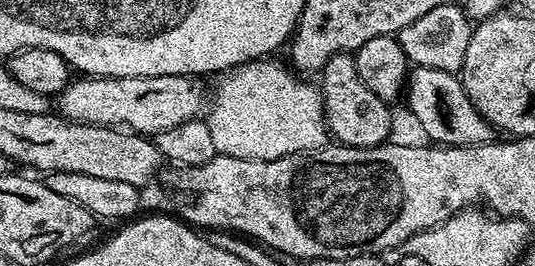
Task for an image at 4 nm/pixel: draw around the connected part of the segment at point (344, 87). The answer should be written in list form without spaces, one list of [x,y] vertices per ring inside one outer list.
[[[353,54],[334,55],[320,72],[322,104],[326,110],[326,129],[339,144],[348,147],[379,147],[390,135],[390,111],[387,100],[376,97],[358,72],[358,60]]]

